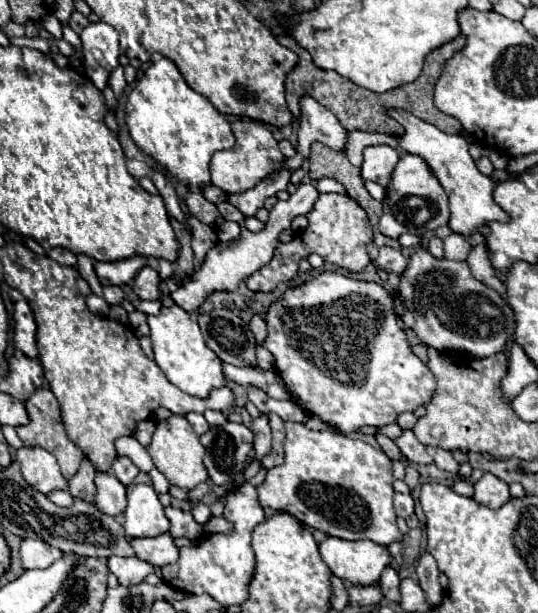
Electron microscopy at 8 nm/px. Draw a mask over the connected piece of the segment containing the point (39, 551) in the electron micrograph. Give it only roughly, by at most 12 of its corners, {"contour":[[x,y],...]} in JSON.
{"contour":[[23,540],[21,566],[49,568],[63,554],[43,540]]}

